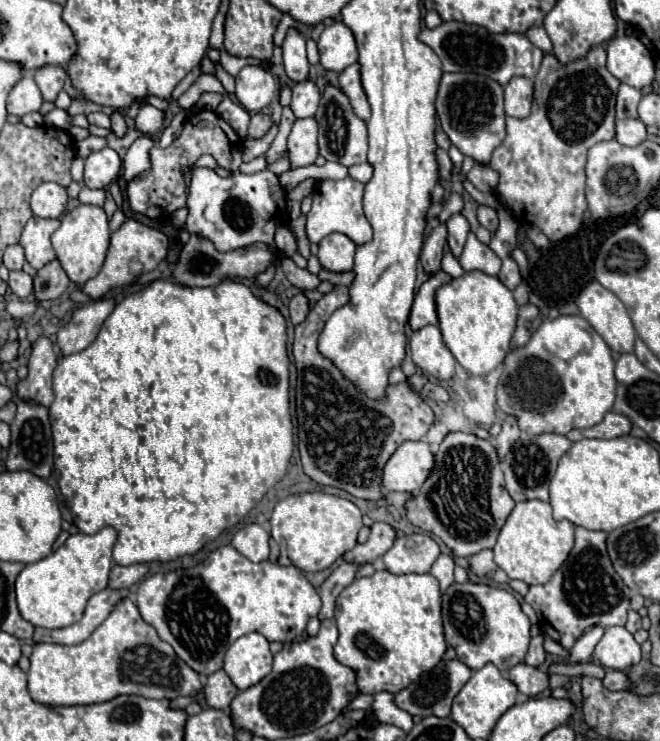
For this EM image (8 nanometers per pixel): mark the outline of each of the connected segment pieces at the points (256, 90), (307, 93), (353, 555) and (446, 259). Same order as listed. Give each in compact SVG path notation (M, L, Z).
M246 65L236 75L236 97L246 111L250 113L262 111L266 105L272 103L276 95L278 95L276 81L266 69Z
M302 81L296 83L296 87L292 89L290 109L294 111L296 119L306 119L316 113L318 101L320 101L320 89L312 81Z
M376 521L372 525L372 533L370 533L368 541L364 545L356 545L352 551L348 551L344 555L344 559L352 561L352 563L374 563L394 545L394 539L396 539L394 527L388 523Z
M446 249L446 253L444 253L444 257L442 257L442 269L448 273L448 275L452 275L452 277L462 277L464 275L464 269L460 267L460 263L452 257L452 253Z

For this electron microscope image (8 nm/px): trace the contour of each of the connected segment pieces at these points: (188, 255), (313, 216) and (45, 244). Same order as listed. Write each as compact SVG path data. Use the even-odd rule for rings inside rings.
M192 235L180 253L180 259L178 259L176 271L174 271L174 279L176 279L176 283L184 283L188 287L208 287L208 285L220 283L224 277L254 277L254 275L266 271L270 265L274 265L280 259L282 259L282 251L272 251L266 243L252 243L250 247L222 253L214 247L214 243L210 239Z
M350 177L340 181L318 181L314 187L314 203L310 213L306 215L306 235L310 243L320 243L330 233L344 233L356 245L364 245L372 241L372 227L362 211L364 183L358 183Z
M32 217L20 237L20 245L26 251L26 261L34 267L40 269L46 263L56 259L56 253L50 245L50 235L60 227L60 219L40 219Z

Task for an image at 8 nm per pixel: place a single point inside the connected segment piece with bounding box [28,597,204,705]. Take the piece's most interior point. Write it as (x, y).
(124, 656)

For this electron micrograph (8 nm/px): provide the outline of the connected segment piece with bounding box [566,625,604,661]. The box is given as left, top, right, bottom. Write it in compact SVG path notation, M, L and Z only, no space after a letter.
M594 625L590 631L586 631L586 633L576 641L576 645L572 647L572 655L570 655L566 661L588 661L590 655L594 653L594 647L596 647L596 643L600 641L602 633L604 633L604 627L600 627L600 625Z

